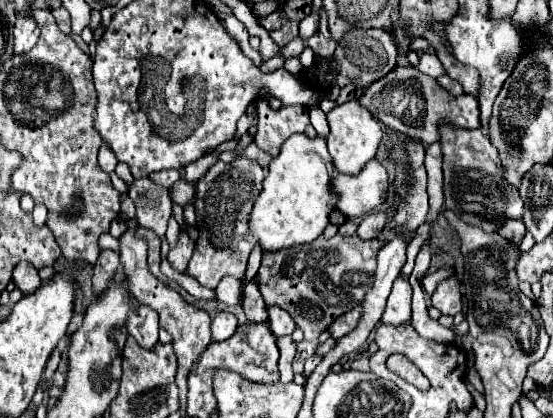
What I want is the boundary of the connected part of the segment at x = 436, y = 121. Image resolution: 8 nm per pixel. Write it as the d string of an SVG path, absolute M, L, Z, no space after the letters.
M398 65L386 77L374 81L364 89L358 99L382 125L396 129L412 139L422 141L424 145L432 145L440 139L440 123L448 123L452 127L462 129L478 129L480 127L480 111L474 95L452 97L436 79L424 75L420 69L412 65Z

